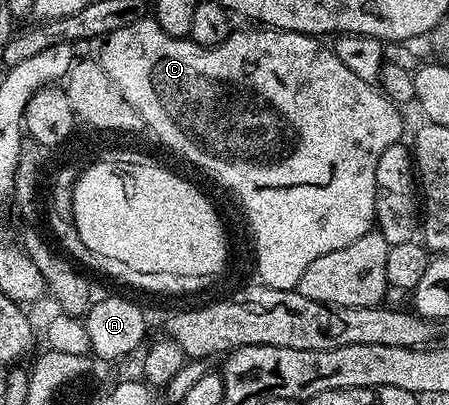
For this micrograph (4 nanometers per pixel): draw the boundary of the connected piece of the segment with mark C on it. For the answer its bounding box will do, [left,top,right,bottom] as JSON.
[97,18,403,290]

